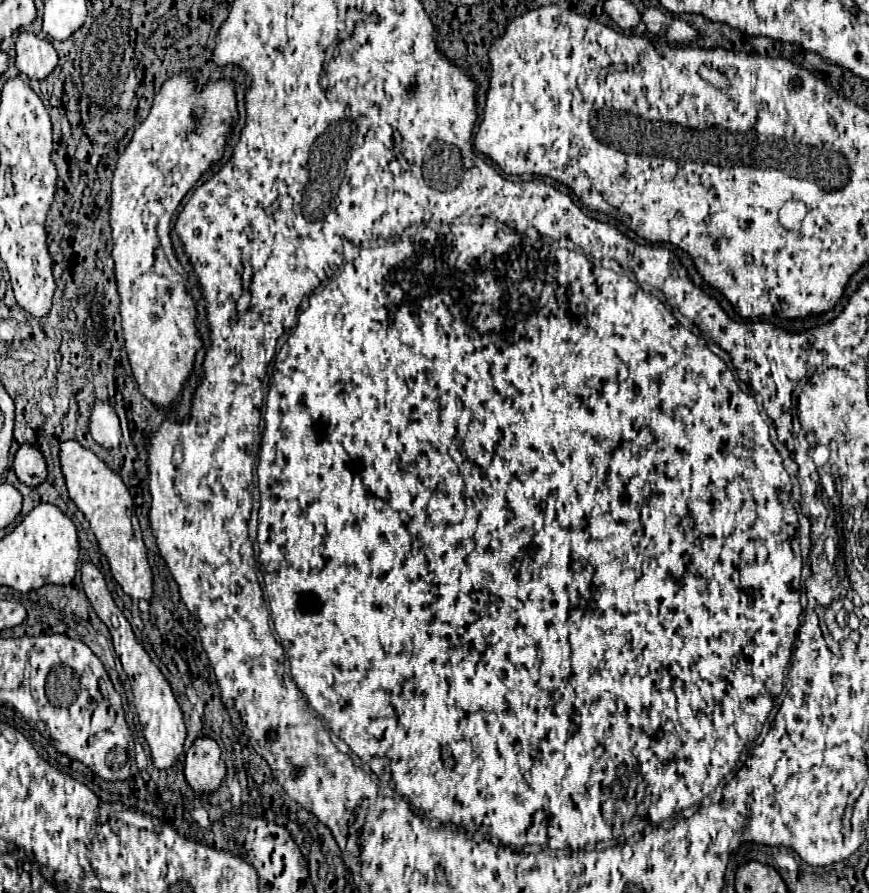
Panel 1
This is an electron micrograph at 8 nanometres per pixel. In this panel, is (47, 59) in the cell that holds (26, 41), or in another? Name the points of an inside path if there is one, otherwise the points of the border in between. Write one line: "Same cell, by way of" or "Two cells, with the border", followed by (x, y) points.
Same cell, by way of (43, 45)

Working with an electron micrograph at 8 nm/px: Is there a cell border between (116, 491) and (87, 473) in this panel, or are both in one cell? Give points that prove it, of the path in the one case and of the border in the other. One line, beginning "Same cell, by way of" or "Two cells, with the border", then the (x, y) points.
Same cell, by way of (96, 479)

